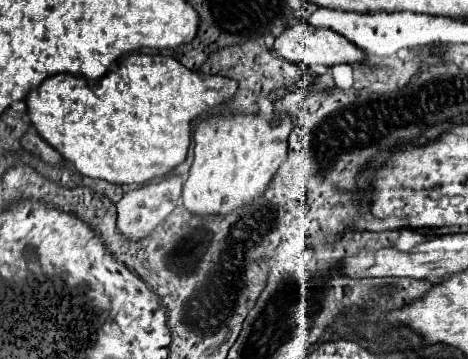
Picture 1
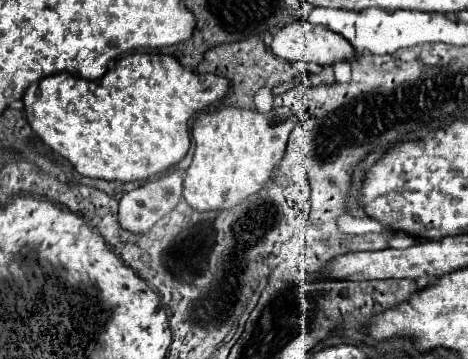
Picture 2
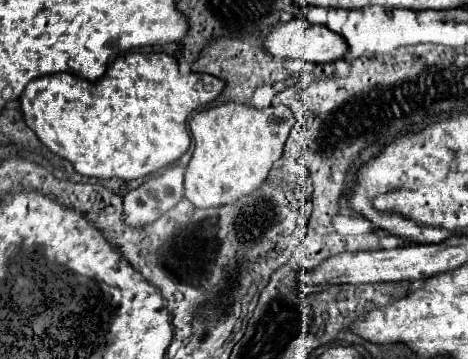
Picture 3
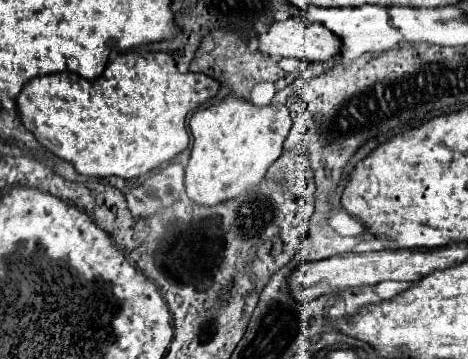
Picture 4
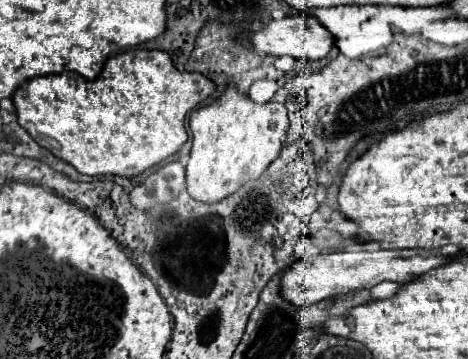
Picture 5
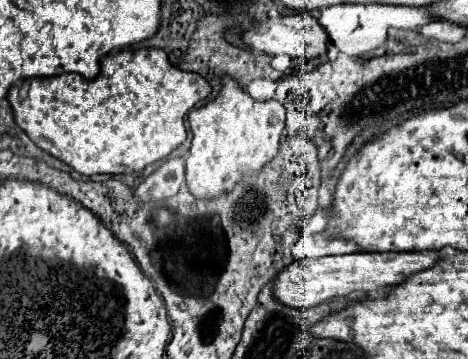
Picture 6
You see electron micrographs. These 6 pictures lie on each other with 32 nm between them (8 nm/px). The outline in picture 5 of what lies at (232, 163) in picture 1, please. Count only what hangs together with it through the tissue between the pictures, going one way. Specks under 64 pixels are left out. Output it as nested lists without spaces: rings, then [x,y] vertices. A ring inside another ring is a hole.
[[[228,88],[214,104],[198,108],[190,114],[190,130],[192,130],[192,152],[186,164],[186,190],[188,194],[204,204],[216,204],[232,192],[238,192],[248,180],[258,180],[264,170],[278,158],[290,120],[288,110],[284,104],[268,102],[268,104],[254,104],[248,96],[238,94],[234,88]]]

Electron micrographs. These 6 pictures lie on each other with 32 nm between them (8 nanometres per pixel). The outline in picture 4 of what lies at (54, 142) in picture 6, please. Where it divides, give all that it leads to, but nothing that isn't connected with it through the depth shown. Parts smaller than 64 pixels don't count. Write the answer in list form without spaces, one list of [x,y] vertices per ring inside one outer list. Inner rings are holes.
[[[124,52],[120,56],[116,56],[104,70],[104,74],[96,80],[86,80],[74,72],[62,72],[62,74],[48,74],[48,76],[40,76],[36,80],[30,80],[22,92],[18,94],[16,98],[16,104],[18,104],[18,110],[20,110],[20,116],[22,116],[22,124],[36,136],[36,140],[46,146],[52,154],[56,154],[58,158],[62,160],[68,160],[74,164],[76,172],[84,174],[84,176],[96,176],[96,178],[110,178],[110,176],[118,176],[118,178],[124,178],[124,180],[134,180],[134,178],[140,178],[152,170],[156,170],[158,166],[170,162],[172,158],[176,158],[180,152],[186,150],[190,138],[188,138],[188,132],[186,132],[186,116],[196,110],[198,106],[202,106],[204,102],[208,102],[210,98],[214,98],[220,90],[220,82],[218,80],[212,80],[210,76],[204,76],[204,74],[192,74],[192,72],[186,72],[186,74],[180,74],[178,68],[176,68],[176,62],[170,54],[166,52]]]

